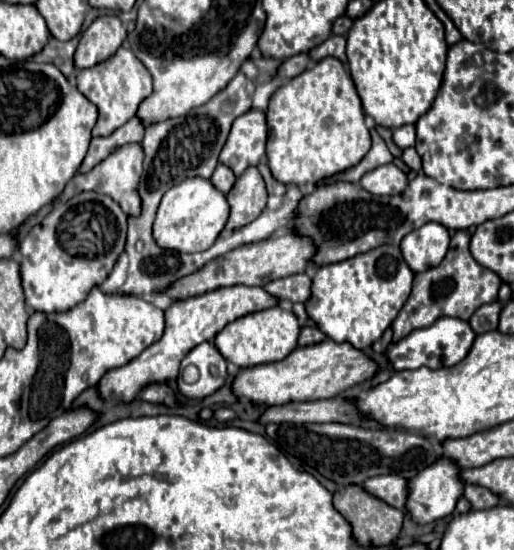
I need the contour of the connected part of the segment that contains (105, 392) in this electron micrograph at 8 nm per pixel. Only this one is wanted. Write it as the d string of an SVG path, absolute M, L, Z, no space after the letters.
M233 285L233 287L221 287L197 297L189 297L183 301L171 303L169 309L165 309L165 333L161 341L147 347L137 359L127 363L125 367L111 369L103 375L97 389L103 399L121 399L125 403L133 401L139 391L149 383L165 383L171 379L177 379L181 359L199 343L213 341L215 335L229 325L233 319L239 319L241 315L249 315L253 311L263 311L265 307L279 305L279 299L273 299L263 287L249 287L249 285Z

